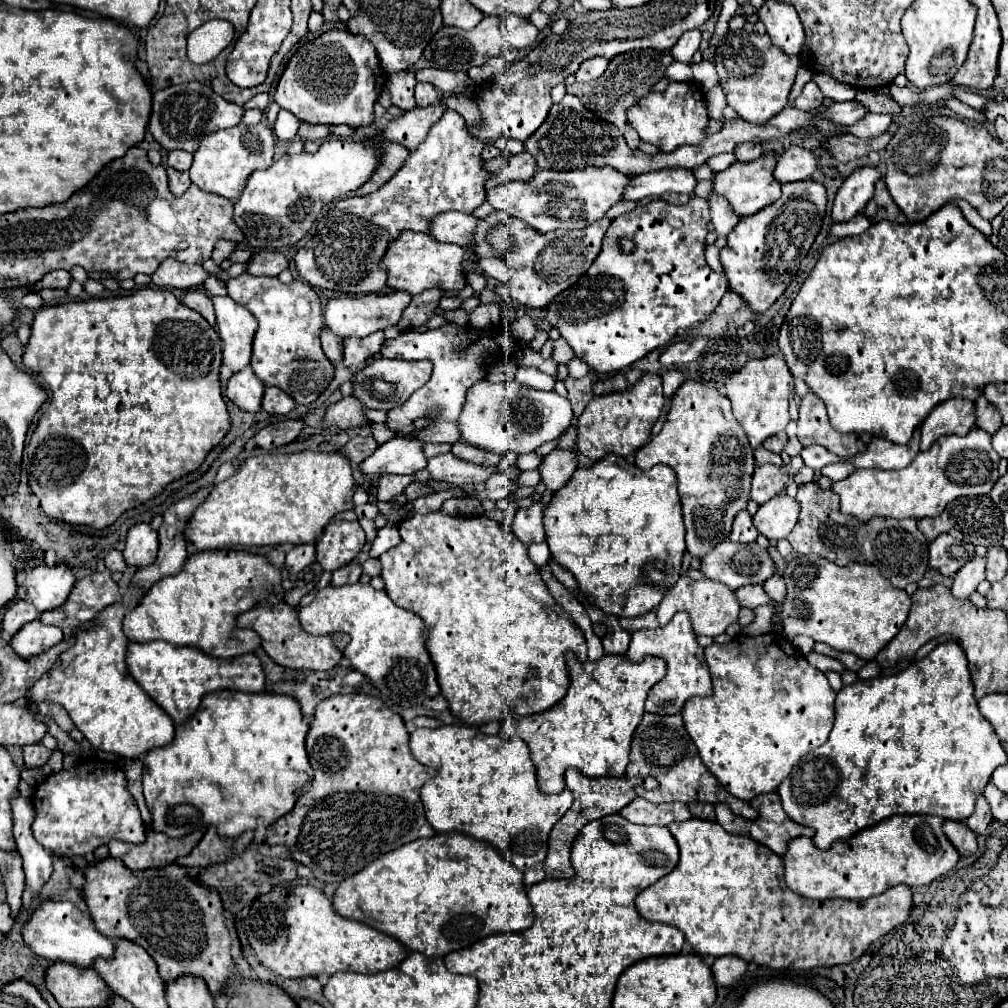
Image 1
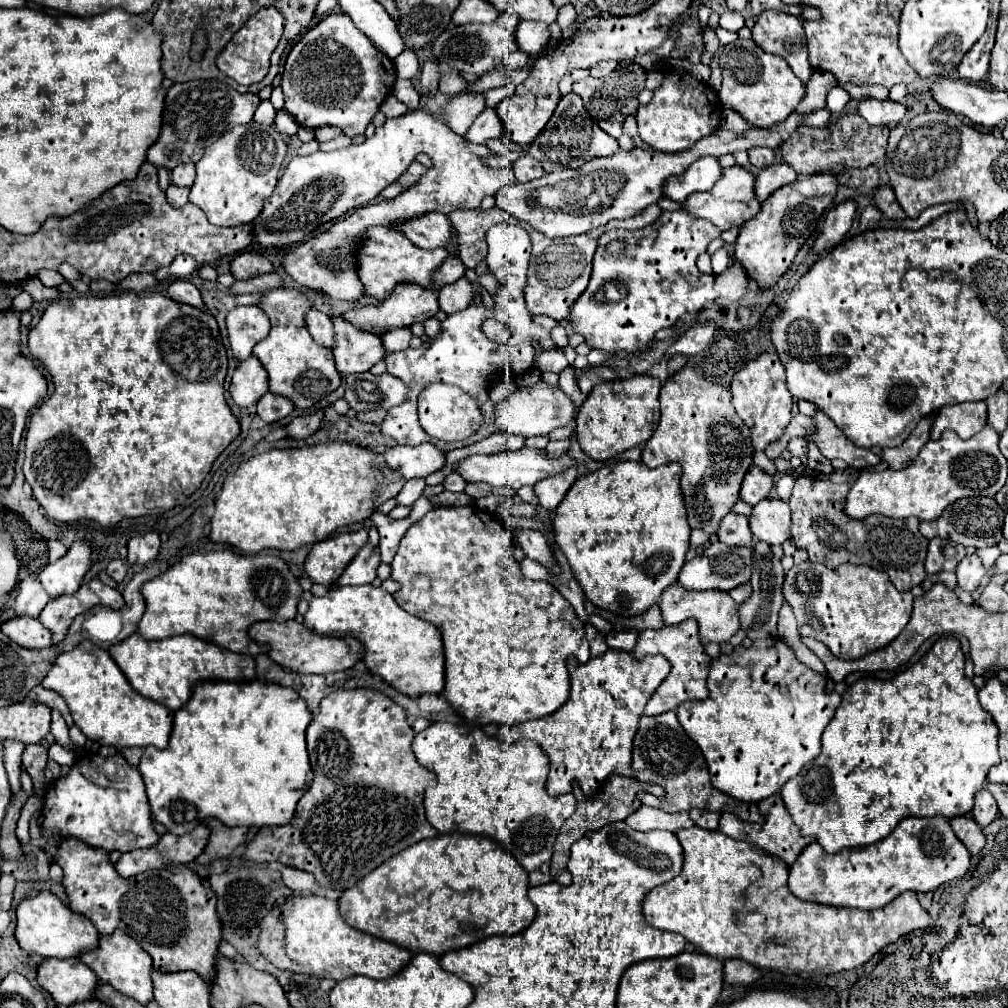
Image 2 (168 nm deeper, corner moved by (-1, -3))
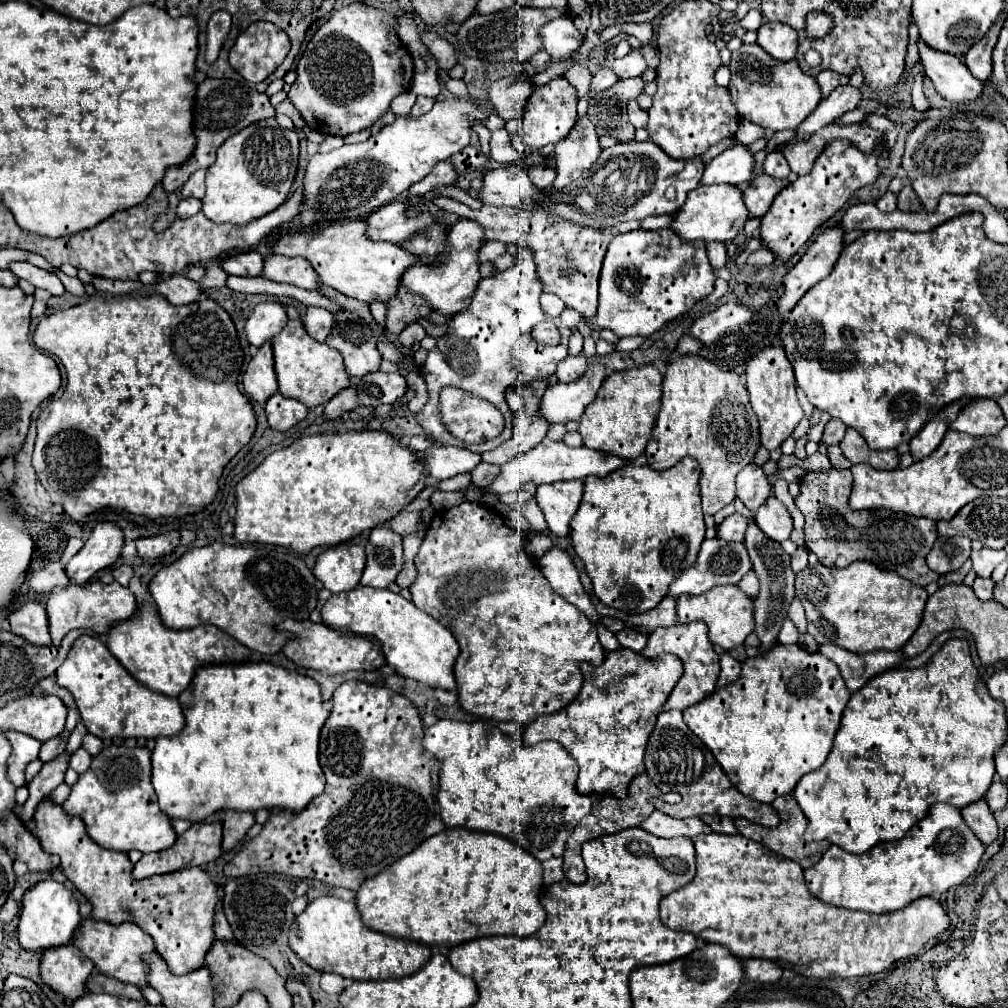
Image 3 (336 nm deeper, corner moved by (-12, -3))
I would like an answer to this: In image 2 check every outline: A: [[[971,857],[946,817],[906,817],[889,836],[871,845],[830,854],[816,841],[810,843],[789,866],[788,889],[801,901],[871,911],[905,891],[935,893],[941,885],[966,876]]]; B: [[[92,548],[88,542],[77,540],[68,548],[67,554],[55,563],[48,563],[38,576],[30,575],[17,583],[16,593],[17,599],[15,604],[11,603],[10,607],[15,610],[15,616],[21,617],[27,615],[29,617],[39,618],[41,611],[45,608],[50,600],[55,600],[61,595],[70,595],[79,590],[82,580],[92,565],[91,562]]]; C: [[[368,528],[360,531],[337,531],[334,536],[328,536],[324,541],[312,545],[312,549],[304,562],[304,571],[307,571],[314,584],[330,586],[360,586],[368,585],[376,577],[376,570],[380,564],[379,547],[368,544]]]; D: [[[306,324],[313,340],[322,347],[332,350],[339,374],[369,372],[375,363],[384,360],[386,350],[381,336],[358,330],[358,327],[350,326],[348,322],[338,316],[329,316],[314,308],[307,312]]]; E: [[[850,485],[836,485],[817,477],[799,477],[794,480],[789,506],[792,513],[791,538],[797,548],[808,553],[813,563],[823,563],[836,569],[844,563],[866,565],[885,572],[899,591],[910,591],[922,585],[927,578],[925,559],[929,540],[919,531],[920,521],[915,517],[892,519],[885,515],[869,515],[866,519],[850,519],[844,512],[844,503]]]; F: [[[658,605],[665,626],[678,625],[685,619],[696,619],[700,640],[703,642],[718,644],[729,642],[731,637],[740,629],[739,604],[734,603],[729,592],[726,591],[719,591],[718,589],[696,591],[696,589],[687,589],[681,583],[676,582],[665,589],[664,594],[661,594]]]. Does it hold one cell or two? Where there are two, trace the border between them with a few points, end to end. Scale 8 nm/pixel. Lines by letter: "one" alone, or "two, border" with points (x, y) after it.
A: one
B: two, border (38, 576), (37, 580), (50, 599)
C: two, border (367, 544), (342, 570), (342, 573), (335, 582), (336, 584)
D: two, border (332, 316), (335, 340), (332, 350)
E: one
F: one

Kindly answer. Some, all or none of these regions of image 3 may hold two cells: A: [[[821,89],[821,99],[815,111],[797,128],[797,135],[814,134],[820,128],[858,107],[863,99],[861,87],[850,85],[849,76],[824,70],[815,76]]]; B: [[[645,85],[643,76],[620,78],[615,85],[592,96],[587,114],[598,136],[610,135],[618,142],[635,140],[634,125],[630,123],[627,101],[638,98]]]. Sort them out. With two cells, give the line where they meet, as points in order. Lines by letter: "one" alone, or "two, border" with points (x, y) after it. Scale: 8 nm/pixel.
A: two, border (849, 82), (836, 86), (824, 97)
B: one

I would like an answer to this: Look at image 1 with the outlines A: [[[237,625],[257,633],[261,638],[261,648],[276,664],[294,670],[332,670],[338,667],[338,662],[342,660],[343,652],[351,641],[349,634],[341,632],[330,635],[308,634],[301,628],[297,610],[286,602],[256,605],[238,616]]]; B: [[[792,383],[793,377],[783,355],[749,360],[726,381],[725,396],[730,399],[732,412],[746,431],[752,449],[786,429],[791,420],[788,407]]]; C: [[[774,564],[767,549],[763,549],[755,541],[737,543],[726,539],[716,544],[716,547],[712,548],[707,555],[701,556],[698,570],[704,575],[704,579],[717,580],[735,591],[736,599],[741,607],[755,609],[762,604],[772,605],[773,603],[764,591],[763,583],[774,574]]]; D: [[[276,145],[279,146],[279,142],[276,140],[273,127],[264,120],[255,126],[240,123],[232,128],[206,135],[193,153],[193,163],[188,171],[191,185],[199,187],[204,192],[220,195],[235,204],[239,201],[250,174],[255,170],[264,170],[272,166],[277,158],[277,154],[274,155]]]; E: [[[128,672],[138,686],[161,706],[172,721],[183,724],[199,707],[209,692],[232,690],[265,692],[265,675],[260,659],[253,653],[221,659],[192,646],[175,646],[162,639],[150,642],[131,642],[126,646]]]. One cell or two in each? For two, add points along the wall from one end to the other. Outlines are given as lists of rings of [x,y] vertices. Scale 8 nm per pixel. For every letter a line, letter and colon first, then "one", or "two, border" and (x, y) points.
A: one
B: one
C: two, border (762, 585), (757, 583), (747, 584), (734, 590)
D: one
E: one

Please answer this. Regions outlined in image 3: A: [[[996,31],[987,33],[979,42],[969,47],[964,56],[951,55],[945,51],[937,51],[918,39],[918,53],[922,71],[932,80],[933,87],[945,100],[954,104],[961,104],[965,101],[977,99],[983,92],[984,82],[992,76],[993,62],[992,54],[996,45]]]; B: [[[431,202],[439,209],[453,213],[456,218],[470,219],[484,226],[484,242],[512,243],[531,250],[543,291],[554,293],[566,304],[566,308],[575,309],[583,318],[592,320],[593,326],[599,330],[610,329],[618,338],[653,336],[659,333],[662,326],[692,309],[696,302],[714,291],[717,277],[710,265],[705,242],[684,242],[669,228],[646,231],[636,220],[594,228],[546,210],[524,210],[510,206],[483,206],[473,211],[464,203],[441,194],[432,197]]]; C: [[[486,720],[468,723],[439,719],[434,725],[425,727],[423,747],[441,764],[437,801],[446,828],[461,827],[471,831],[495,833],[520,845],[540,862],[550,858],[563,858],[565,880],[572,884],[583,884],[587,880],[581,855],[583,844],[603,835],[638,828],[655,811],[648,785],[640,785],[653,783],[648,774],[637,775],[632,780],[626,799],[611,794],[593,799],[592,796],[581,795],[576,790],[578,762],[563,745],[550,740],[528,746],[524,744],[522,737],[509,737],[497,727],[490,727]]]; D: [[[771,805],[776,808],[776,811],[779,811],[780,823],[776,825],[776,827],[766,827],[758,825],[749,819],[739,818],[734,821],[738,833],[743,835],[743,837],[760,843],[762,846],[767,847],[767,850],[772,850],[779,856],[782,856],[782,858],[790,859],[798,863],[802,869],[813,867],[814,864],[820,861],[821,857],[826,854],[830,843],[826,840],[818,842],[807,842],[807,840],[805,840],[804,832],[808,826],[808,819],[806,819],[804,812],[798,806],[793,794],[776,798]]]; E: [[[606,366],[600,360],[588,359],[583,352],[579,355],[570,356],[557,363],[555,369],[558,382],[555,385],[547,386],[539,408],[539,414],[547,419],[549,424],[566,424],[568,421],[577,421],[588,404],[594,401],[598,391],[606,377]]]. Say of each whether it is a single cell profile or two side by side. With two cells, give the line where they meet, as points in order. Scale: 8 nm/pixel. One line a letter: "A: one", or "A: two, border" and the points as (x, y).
A: two, border (963, 56), (962, 60), (965, 66), (983, 82)
B: two, border (640, 228), (619, 234), (608, 244), (598, 276), (598, 305), (592, 319)
C: two, border (593, 799), (590, 810), (573, 827), (573, 830), (567, 837), (562, 853), (563, 857)
D: one
E: two, border (589, 359), (585, 369), (577, 378), (558, 382)

